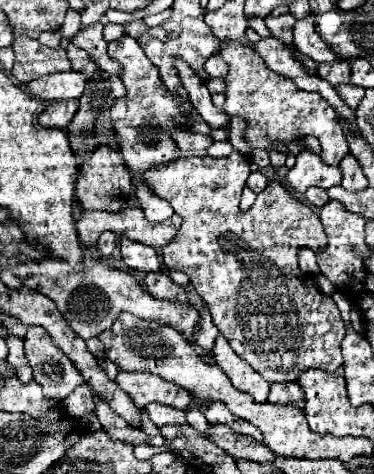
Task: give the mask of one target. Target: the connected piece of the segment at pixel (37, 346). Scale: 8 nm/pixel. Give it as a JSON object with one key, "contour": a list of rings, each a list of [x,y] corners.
{"contour":[[[31,326],[27,330],[27,336],[25,336],[25,356],[27,356],[27,362],[33,370],[33,380],[43,388],[43,394],[47,398],[53,398],[53,400],[65,400],[77,386],[85,384],[83,376],[79,374],[79,370],[71,364],[71,360],[67,360],[67,356],[63,356],[63,352],[51,342],[51,338],[47,336],[47,332],[41,328],[41,326]]]}

